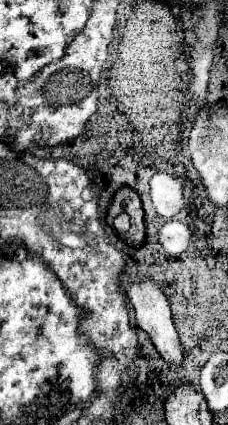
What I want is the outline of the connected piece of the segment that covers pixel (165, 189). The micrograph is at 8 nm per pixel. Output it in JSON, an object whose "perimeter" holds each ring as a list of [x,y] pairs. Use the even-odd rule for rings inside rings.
{"perimeter":[[[156,173],[150,179],[150,197],[156,213],[162,219],[172,219],[176,213],[182,211],[182,181],[178,177]]]}

